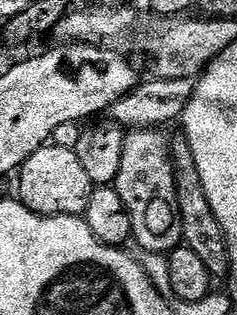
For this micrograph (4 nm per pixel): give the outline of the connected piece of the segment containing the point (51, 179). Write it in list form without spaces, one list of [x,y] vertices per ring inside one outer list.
[[[48,142],[40,146],[29,159],[18,169],[19,192],[18,199],[23,201],[27,208],[35,212],[42,212],[47,216],[78,215],[86,213],[87,203],[91,197],[93,182],[85,166],[81,166],[81,158],[77,158],[74,147],[64,146],[58,142]]]

